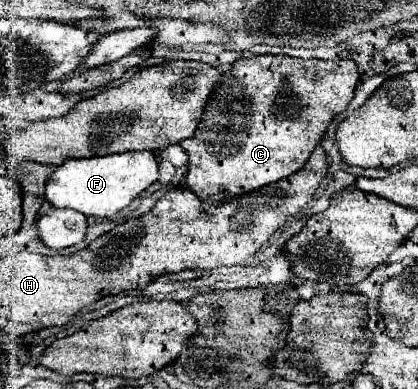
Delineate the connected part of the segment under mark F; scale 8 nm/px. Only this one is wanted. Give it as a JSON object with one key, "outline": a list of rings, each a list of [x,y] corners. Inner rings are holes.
{"outline":[[[127,151],[121,155],[105,155],[91,159],[71,159],[57,167],[47,181],[45,197],[53,207],[75,209],[93,217],[113,217],[125,209],[143,189],[159,179],[159,167],[153,151]]]}

